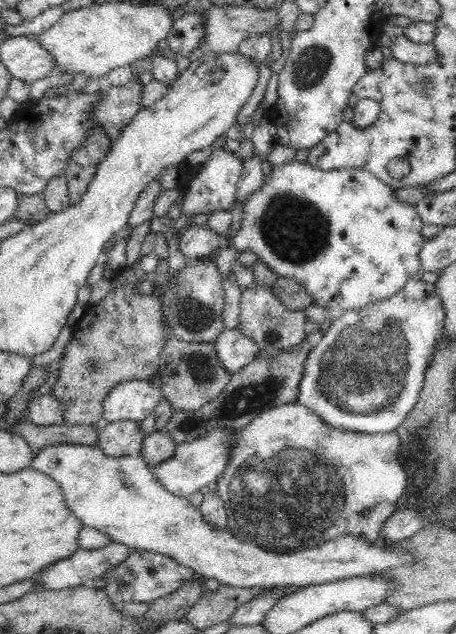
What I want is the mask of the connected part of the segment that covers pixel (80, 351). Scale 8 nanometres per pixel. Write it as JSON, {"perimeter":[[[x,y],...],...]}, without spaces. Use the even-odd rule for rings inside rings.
{"perimeter":[[[150,231],[143,240],[138,260],[115,273],[107,296],[97,304],[87,304],[82,317],[73,325],[72,337],[61,356],[59,378],[51,390],[64,404],[64,424],[100,425],[104,400],[113,387],[133,379],[147,380],[158,372],[158,360],[168,337],[160,300],[161,285],[169,271],[167,257],[168,241],[163,233]],[[148,254],[155,254],[159,260],[157,268],[149,273],[144,272],[139,263]],[[141,280],[154,282],[158,286],[156,291],[152,294],[137,292]]]}

